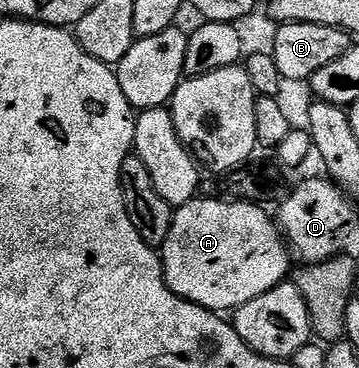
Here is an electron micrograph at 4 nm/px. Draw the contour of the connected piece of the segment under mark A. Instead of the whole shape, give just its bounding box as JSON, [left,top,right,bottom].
[162,198,293,314]

